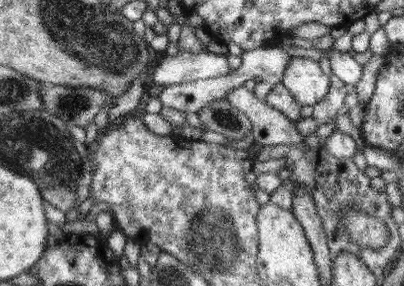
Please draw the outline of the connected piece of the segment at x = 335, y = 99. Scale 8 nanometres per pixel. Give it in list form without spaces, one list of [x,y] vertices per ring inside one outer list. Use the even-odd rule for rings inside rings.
[[[334,73],[328,76],[330,79],[330,90],[328,94],[320,102],[316,102],[312,106],[312,118],[318,124],[330,124],[335,122],[336,116],[342,109],[344,109],[344,98],[350,90],[347,84],[344,84]]]

